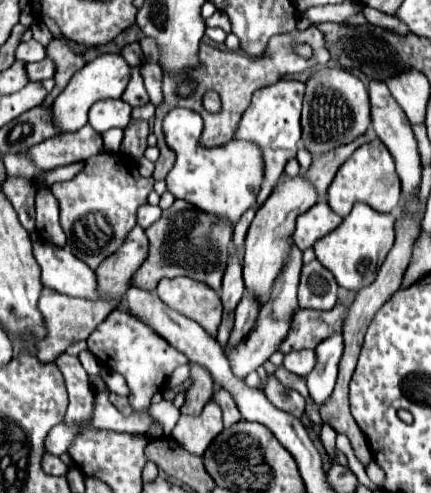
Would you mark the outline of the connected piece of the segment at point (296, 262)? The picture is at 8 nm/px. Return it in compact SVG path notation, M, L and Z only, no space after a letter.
M293 245L293 251L291 251L291 259L287 261L285 269L281 271L281 275L277 277L277 281L273 283L273 289L271 289L271 295L269 295L269 301L263 305L259 317L257 317L257 323L255 327L251 329L251 333L245 337L243 343L237 343L233 347L225 347L225 357L229 359L229 365L233 369L233 375L235 377L247 377L251 371L255 371L257 367L261 367L279 347L279 343L283 341L285 333L289 331L289 321L291 321L291 315L297 307L297 285L299 285L299 273L301 273L301 251L295 249Z

